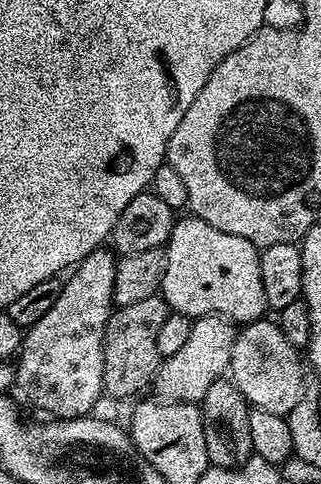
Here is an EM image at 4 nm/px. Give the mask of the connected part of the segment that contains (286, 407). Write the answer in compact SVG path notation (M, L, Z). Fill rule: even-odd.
M267 320L246 322L236 332L229 379L237 387L237 391L241 391L248 406L286 417L303 398L305 361L296 345L285 339L278 324L274 320Z

